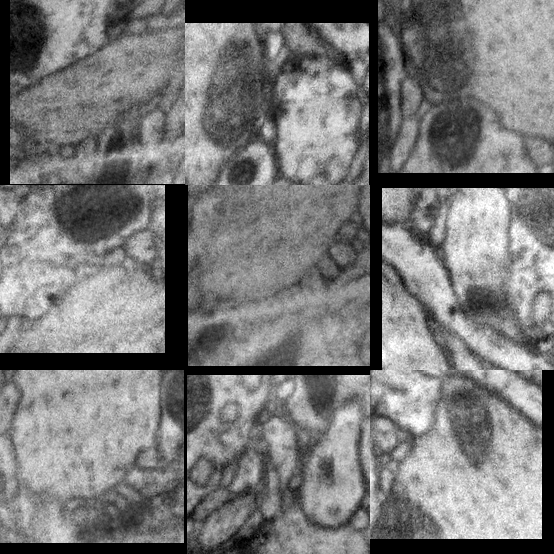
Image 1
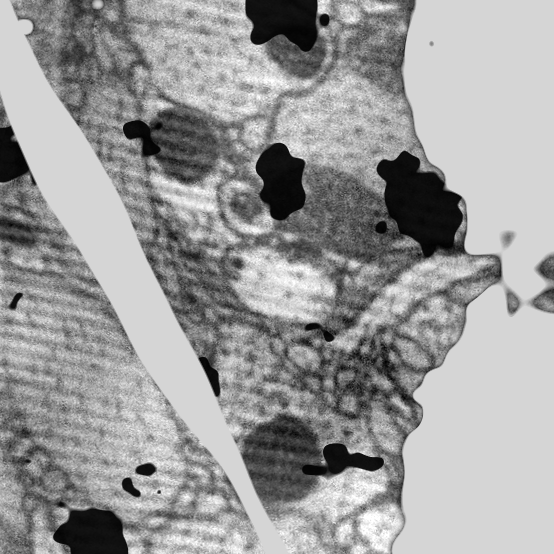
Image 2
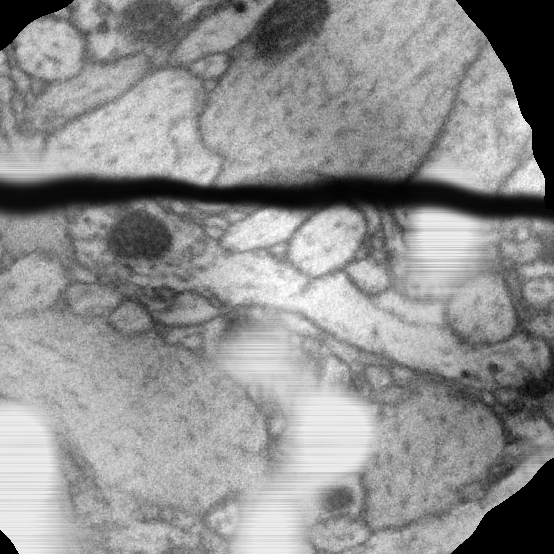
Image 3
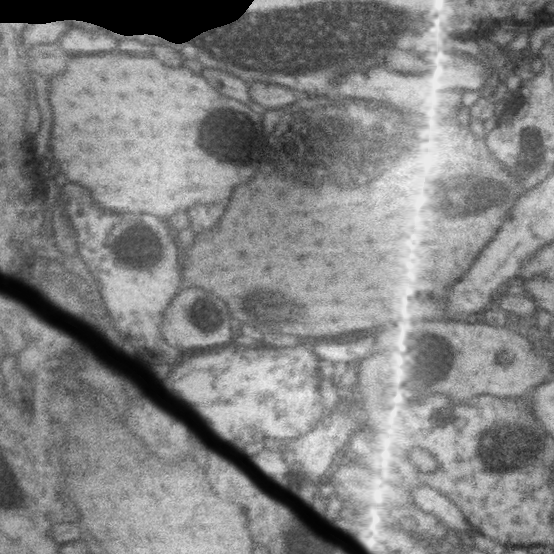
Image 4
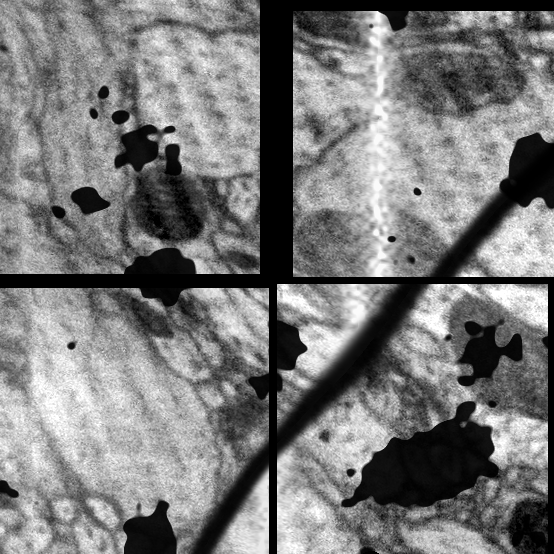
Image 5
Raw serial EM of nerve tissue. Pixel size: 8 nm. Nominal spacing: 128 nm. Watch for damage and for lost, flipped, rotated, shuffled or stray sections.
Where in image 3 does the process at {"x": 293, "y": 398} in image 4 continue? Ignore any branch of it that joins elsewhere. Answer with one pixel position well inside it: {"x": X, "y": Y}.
{"x": 330, "y": 240}

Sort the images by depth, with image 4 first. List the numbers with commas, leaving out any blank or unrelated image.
4, 1, 2, 5, 3

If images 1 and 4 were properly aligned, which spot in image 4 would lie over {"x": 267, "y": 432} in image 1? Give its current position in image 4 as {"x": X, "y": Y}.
{"x": 458, "y": 531}

